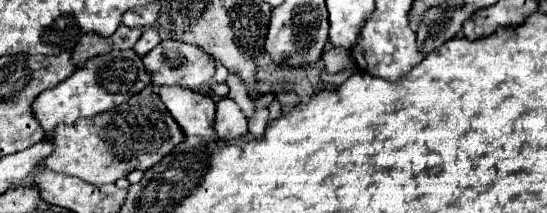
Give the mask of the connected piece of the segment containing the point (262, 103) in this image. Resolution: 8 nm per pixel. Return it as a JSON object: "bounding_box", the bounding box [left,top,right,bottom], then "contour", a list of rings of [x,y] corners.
{"bounding_box":[249,95,275,137],"contour":[[[263,95],[263,97],[255,97],[255,99],[253,99],[253,101],[255,101],[255,113],[253,113],[253,117],[249,117],[249,133],[251,133],[251,135],[255,135],[255,137],[263,135],[265,125],[267,125],[267,121],[269,121],[269,117],[267,117],[267,107],[269,107],[269,103],[271,103],[273,99],[275,99],[273,95]]]}

